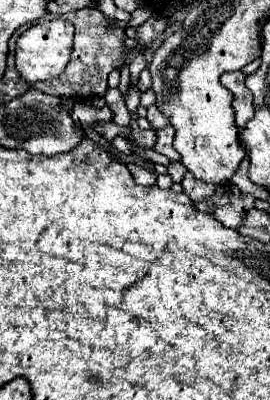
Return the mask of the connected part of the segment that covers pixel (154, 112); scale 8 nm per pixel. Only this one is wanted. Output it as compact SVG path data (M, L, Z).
M150 105L148 107L148 115L146 115L146 119L152 123L150 127L156 131L156 129L160 129L160 127L166 127L168 125L168 119L154 107L154 105Z

